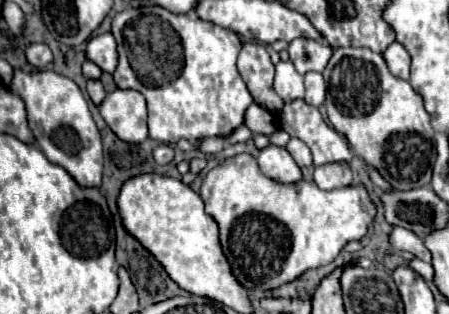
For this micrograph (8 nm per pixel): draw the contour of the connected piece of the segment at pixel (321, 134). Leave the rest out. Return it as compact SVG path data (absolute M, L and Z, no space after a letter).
M303 100L287 102L277 114L277 120L289 136L295 136L309 146L315 166L327 162L351 162L353 154L347 140L323 120L315 106L309 106Z

